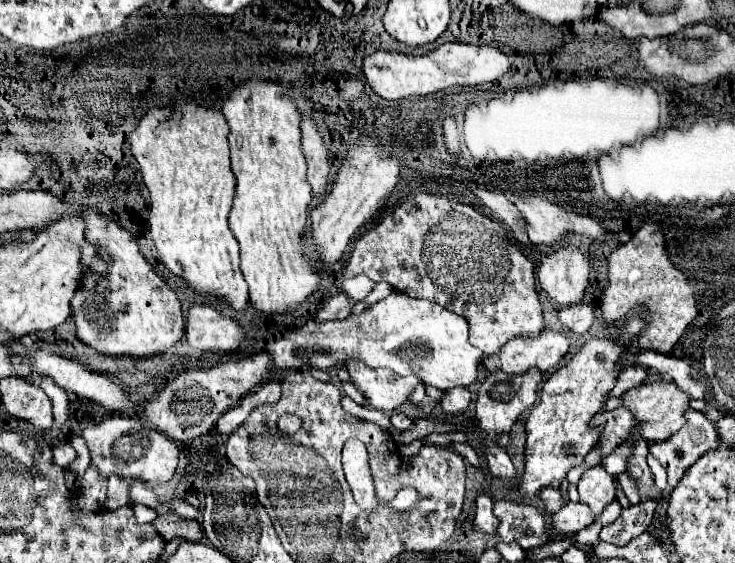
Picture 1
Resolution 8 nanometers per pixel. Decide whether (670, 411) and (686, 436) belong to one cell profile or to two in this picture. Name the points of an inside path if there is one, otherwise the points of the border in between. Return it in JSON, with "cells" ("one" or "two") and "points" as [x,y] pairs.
{"cells":"two","points":[[650,444],[665,442],[675,435],[686,423],[684,412],[690,408]]}

